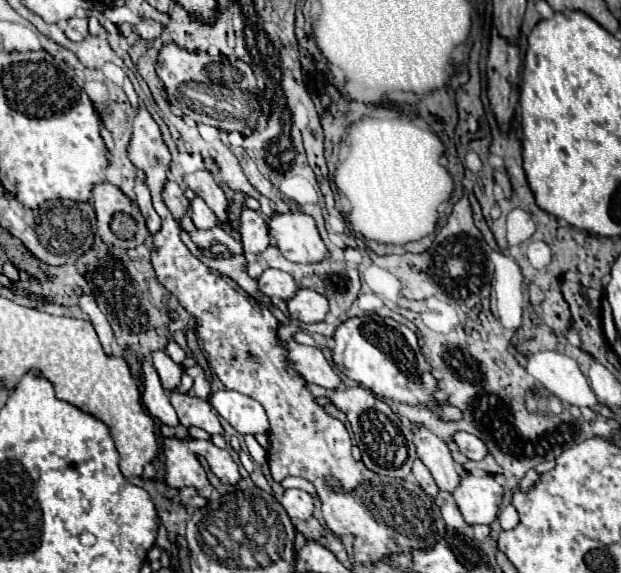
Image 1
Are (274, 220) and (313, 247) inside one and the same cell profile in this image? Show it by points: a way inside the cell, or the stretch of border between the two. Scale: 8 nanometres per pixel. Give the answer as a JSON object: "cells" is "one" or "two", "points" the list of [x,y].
{"cells":"one","points":[[295,234]]}

